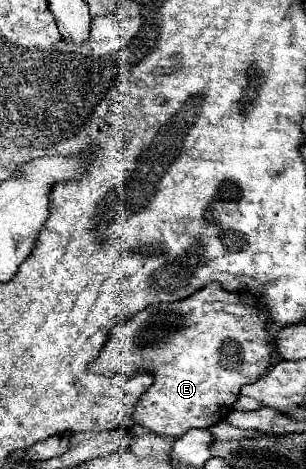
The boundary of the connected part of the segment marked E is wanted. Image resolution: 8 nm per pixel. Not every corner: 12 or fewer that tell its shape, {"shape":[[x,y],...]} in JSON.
{"shape":[[215,281],[117,325],[87,369],[149,373],[135,423],[227,419],[267,315]]}

